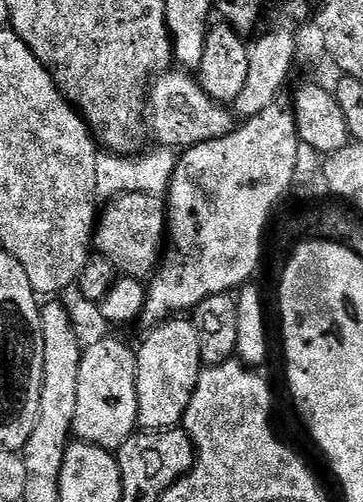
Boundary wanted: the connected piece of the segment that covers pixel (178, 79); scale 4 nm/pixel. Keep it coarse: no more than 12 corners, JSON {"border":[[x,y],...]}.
{"border":[[198,79],[150,81],[145,124],[156,145],[186,150],[237,128]]}

